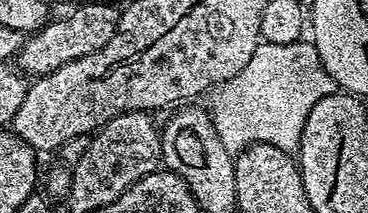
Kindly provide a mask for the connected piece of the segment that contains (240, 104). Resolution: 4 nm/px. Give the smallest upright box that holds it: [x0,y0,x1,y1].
[209,39,333,154]

